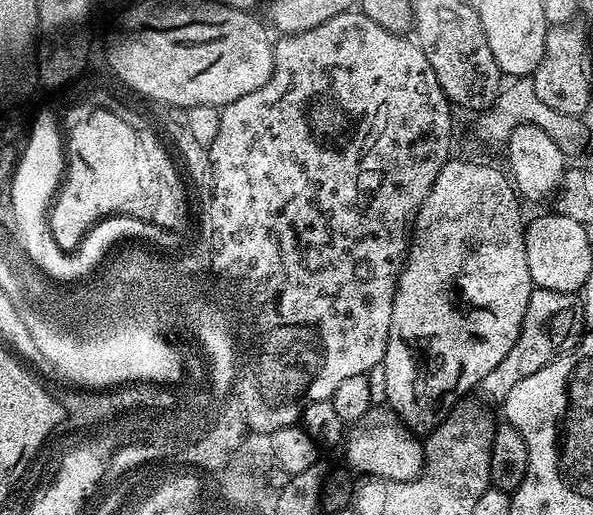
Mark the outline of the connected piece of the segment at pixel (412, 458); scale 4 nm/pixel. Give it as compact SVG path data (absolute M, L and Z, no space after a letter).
M374 406L356 424L349 427L342 451L347 462L362 476L390 478L394 482L412 480L424 469L424 445L421 437L402 423L387 406Z

